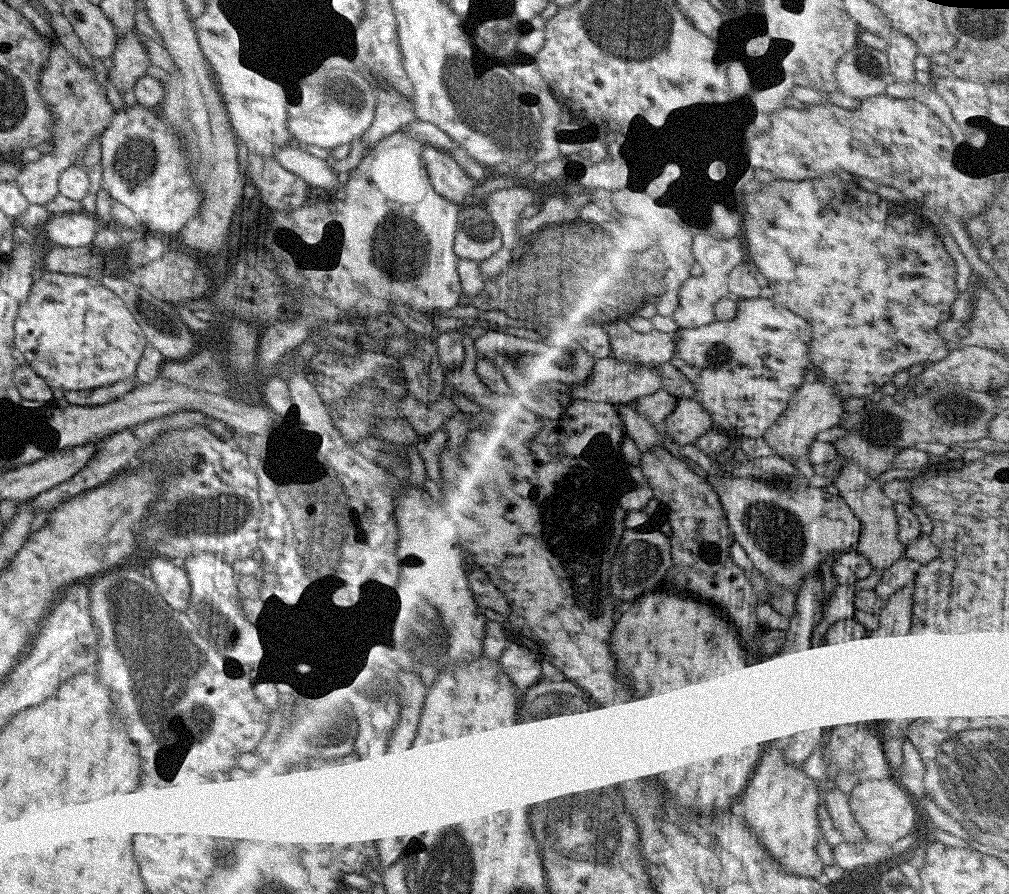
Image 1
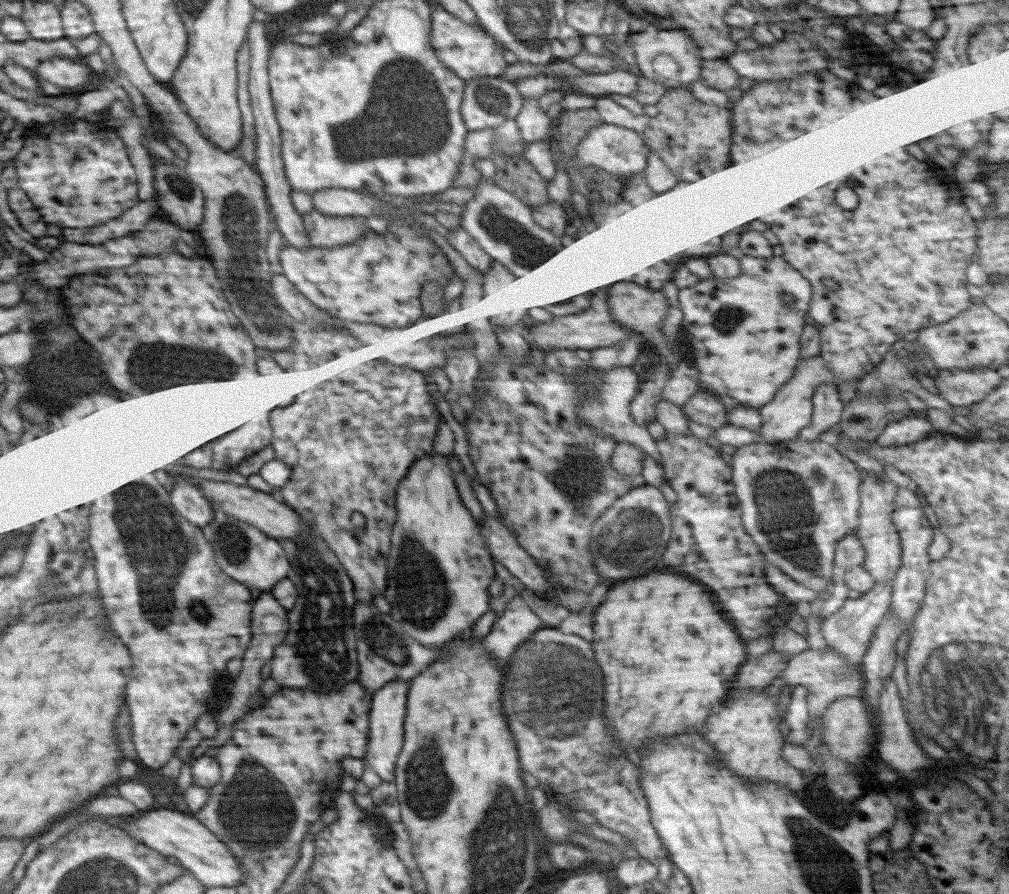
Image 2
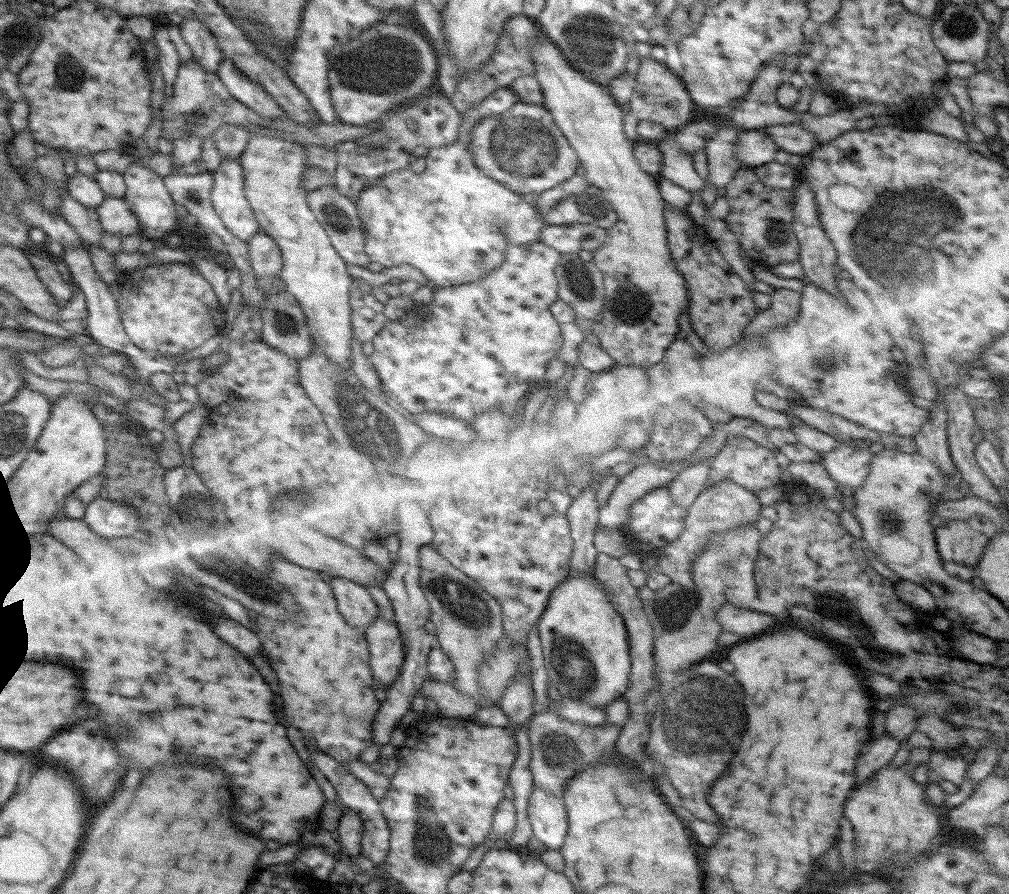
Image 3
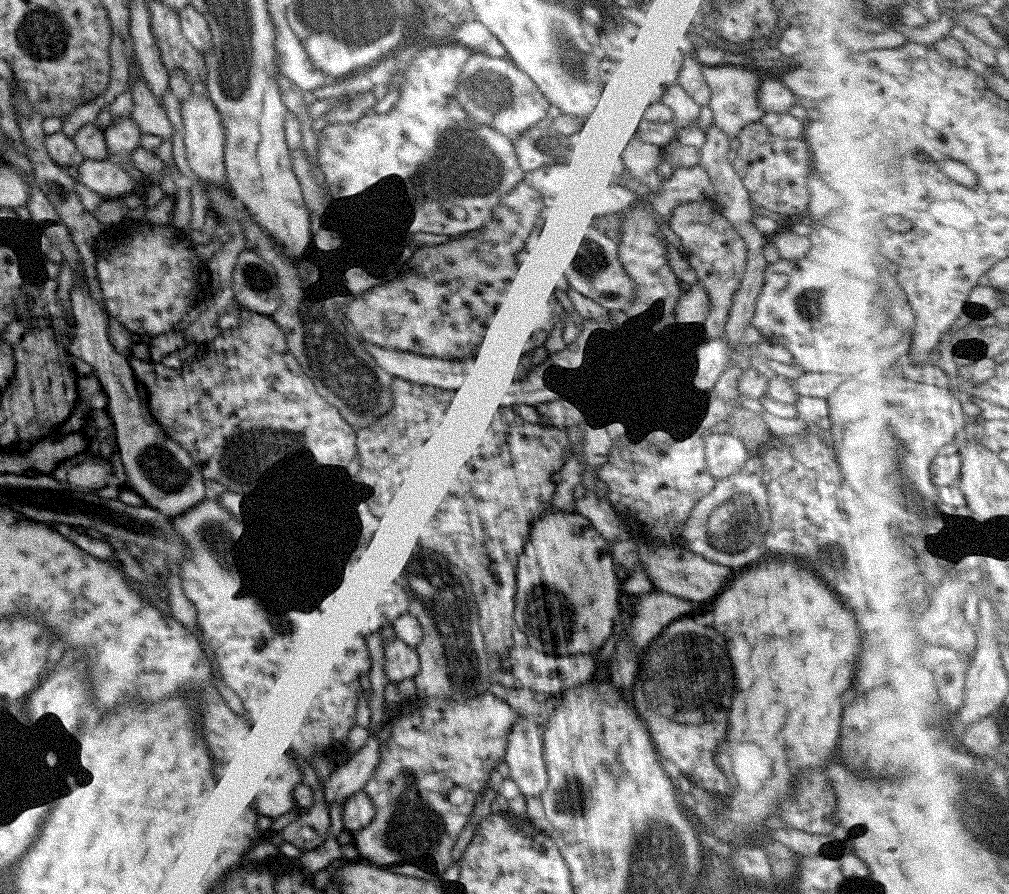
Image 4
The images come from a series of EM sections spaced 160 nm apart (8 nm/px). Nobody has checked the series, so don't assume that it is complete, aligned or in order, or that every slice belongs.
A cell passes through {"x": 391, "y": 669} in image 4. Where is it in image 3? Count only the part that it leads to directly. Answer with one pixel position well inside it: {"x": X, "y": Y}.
{"x": 453, "y": 704}

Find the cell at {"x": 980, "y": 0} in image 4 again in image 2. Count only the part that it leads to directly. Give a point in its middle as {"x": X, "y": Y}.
{"x": 916, "y": 14}

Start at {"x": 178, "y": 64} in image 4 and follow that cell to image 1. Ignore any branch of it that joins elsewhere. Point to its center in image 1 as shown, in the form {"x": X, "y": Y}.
{"x": 131, "y": 59}

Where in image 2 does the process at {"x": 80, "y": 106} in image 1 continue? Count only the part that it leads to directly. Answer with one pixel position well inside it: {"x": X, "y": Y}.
{"x": 44, "y": 21}

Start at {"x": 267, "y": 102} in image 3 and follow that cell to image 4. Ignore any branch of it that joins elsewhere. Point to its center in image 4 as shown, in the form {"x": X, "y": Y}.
{"x": 196, "y": 29}

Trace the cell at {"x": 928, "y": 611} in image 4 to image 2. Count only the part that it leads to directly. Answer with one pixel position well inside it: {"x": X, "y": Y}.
{"x": 850, "y": 631}

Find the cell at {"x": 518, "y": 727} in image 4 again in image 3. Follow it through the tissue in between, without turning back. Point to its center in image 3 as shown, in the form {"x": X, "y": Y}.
{"x": 548, "y": 814}

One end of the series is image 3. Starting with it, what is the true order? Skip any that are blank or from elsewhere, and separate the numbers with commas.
3, 4, 2, 1

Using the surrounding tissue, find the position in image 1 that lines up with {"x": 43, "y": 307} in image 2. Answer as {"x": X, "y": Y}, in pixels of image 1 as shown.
{"x": 54, "y": 473}

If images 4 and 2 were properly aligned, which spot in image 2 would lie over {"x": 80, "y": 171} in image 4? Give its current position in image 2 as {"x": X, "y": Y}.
{"x": 24, "y": 63}

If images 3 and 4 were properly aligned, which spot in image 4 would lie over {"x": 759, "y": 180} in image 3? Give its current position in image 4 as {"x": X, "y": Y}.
{"x": 760, "y": 132}

